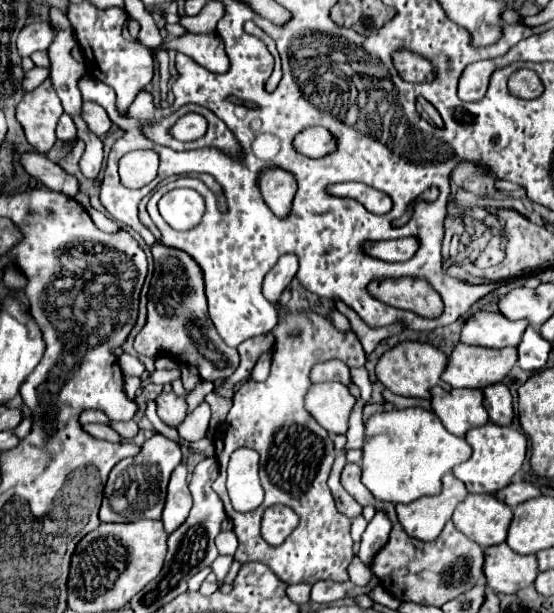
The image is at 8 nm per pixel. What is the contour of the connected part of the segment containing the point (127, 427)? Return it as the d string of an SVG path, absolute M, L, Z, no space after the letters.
M129 420L129 422L111 422L109 424L121 438L125 438L125 440L131 440L135 434L137 434L137 424L133 422L133 420Z

